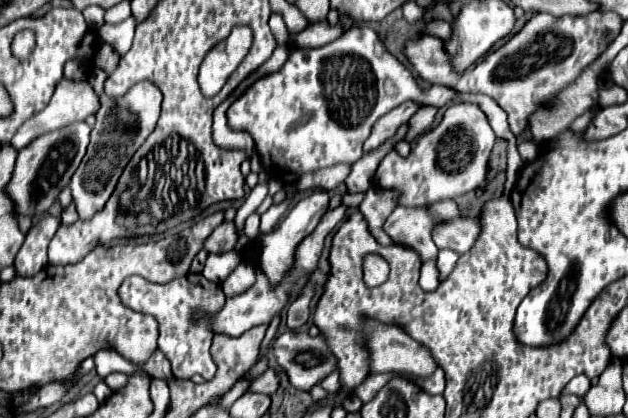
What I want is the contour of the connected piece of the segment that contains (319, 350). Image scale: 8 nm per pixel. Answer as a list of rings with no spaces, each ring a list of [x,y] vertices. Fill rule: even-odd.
[[[288,331],[278,337],[274,341],[274,355],[286,369],[290,383],[302,391],[320,385],[338,363],[324,337],[310,337],[302,331]]]

